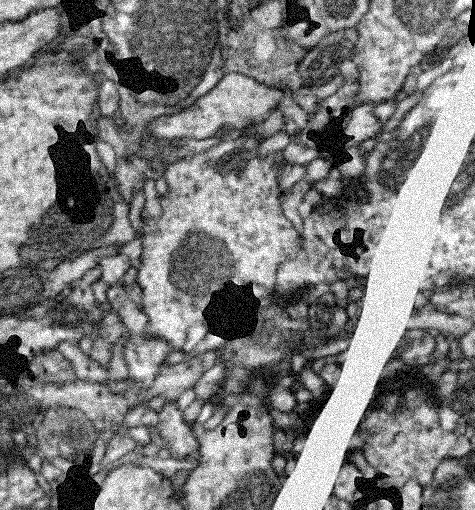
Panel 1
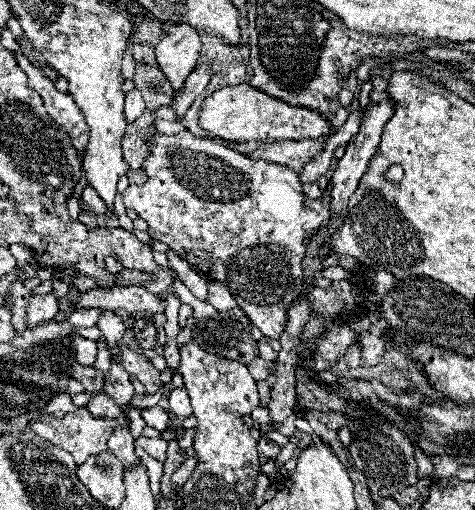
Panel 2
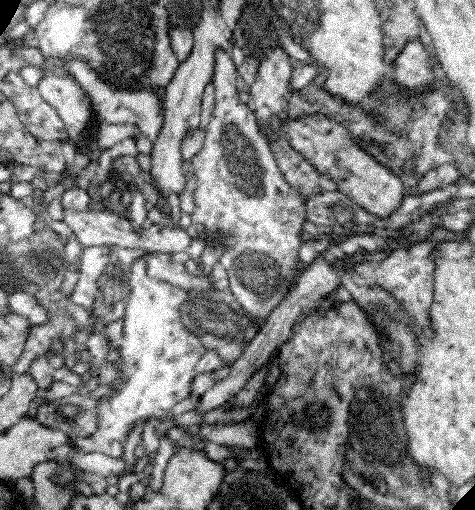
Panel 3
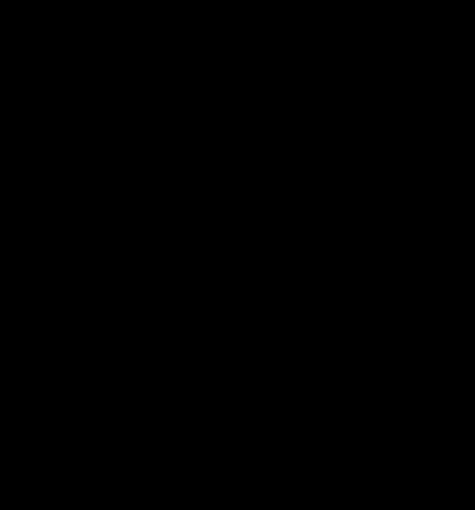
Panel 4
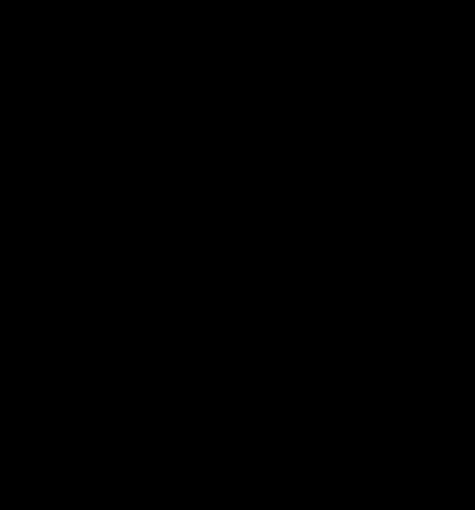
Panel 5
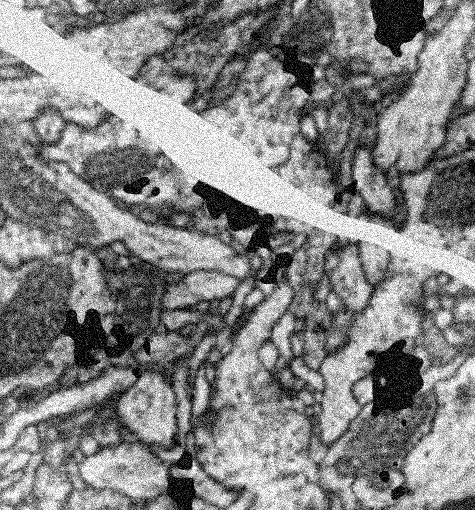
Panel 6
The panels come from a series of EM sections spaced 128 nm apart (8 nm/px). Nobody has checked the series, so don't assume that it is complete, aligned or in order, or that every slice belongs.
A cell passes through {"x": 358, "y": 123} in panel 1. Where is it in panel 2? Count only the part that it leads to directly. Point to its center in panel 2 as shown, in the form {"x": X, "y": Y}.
{"x": 61, "y": 107}

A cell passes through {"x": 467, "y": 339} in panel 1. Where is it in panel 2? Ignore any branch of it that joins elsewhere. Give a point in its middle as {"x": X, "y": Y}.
{"x": 44, "y": 308}

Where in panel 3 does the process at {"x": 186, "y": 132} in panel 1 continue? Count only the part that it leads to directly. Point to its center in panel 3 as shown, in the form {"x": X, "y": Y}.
{"x": 367, "y": 185}

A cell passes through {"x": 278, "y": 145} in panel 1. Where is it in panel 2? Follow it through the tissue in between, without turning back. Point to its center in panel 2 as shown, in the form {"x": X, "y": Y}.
{"x": 135, "y": 149}

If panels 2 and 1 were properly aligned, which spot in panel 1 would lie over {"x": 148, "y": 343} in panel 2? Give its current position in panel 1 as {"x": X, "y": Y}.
{"x": 324, "y": 345}

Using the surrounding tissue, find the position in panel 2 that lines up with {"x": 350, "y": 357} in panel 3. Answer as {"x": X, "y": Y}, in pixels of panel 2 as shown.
{"x": 375, "y": 288}

